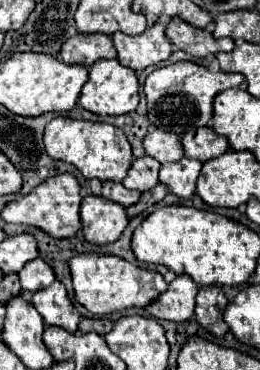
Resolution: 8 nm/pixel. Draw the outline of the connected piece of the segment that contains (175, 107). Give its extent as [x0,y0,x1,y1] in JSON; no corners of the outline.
[144,61,244,135]

